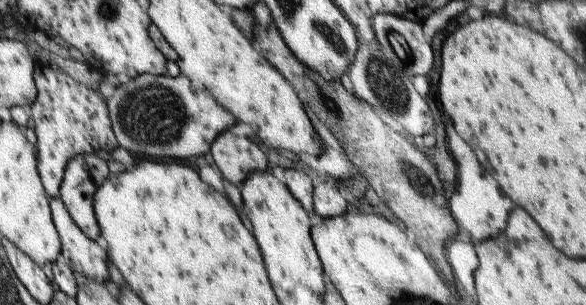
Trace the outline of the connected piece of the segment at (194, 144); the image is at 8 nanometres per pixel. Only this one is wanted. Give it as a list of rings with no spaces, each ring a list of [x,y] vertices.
[[[143,74],[143,76],[133,78],[131,82],[121,84],[115,89],[115,94],[108,100],[108,106],[113,119],[113,128],[120,144],[138,157],[145,154],[146,158],[153,156],[158,160],[161,158],[191,160],[191,158],[207,156],[209,152],[212,152],[221,134],[239,122],[235,114],[227,110],[225,106],[221,106],[209,90],[205,92],[195,90],[191,80],[183,75],[173,78],[169,75]]]

